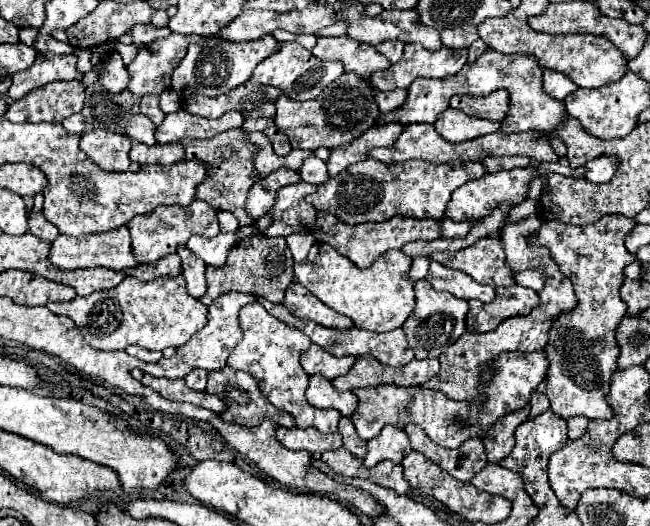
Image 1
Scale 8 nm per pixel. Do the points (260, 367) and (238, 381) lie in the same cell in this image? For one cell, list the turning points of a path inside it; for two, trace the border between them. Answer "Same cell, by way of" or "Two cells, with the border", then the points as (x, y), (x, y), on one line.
Two cells, with the border (227, 365), (234, 368), (234, 370), (249, 372), (256, 379), (260, 392), (264, 394), (265, 399), (274, 408), (290, 414), (295, 420), (295, 427)

